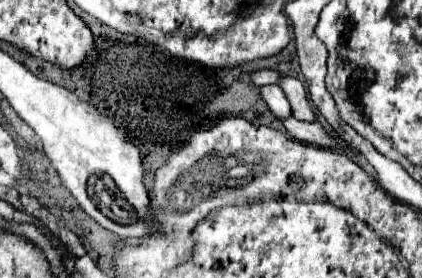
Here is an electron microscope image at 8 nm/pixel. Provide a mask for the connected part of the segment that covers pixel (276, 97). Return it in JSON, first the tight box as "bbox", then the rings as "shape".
{"bbox":[260,84,292,120],"shape":[[[270,84],[270,86],[262,86],[260,88],[260,94],[262,98],[266,100],[266,104],[270,106],[270,110],[280,118],[280,120],[286,120],[292,116],[292,108],[288,104],[288,98],[284,94],[284,90],[278,86],[278,84]]]}

